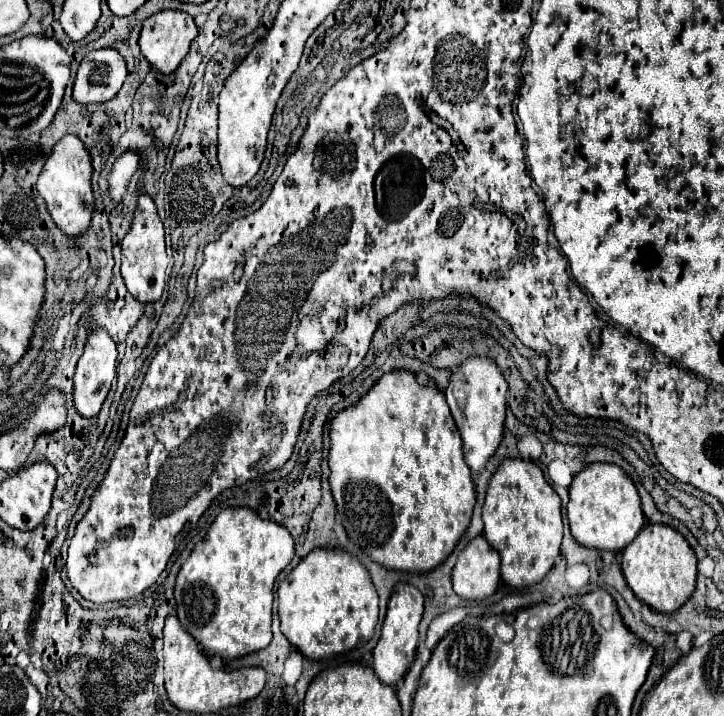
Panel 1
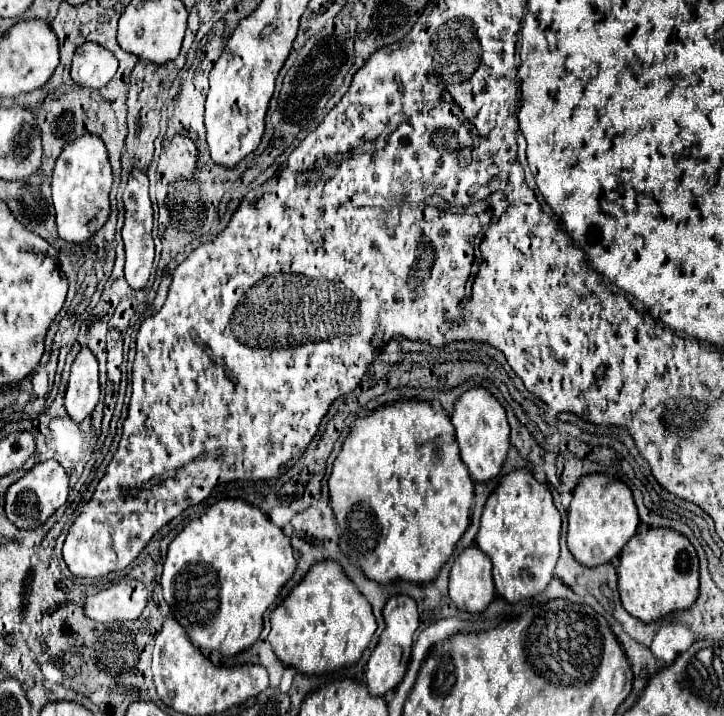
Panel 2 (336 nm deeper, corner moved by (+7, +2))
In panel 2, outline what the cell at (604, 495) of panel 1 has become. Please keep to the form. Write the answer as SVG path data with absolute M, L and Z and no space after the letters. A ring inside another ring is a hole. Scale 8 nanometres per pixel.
M591 474L581 478L581 482L573 490L567 518L567 546L577 562L585 566L599 566L611 562L631 540L639 526L639 514L631 490L619 480L609 480L605 474Z

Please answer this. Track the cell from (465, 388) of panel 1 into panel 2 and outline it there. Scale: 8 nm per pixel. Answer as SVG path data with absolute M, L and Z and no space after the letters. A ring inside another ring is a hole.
M473 388L461 394L461 398L457 400L451 422L455 426L461 458L467 464L471 478L475 482L489 482L491 478L495 478L501 472L509 450L509 422L503 406L485 388Z

